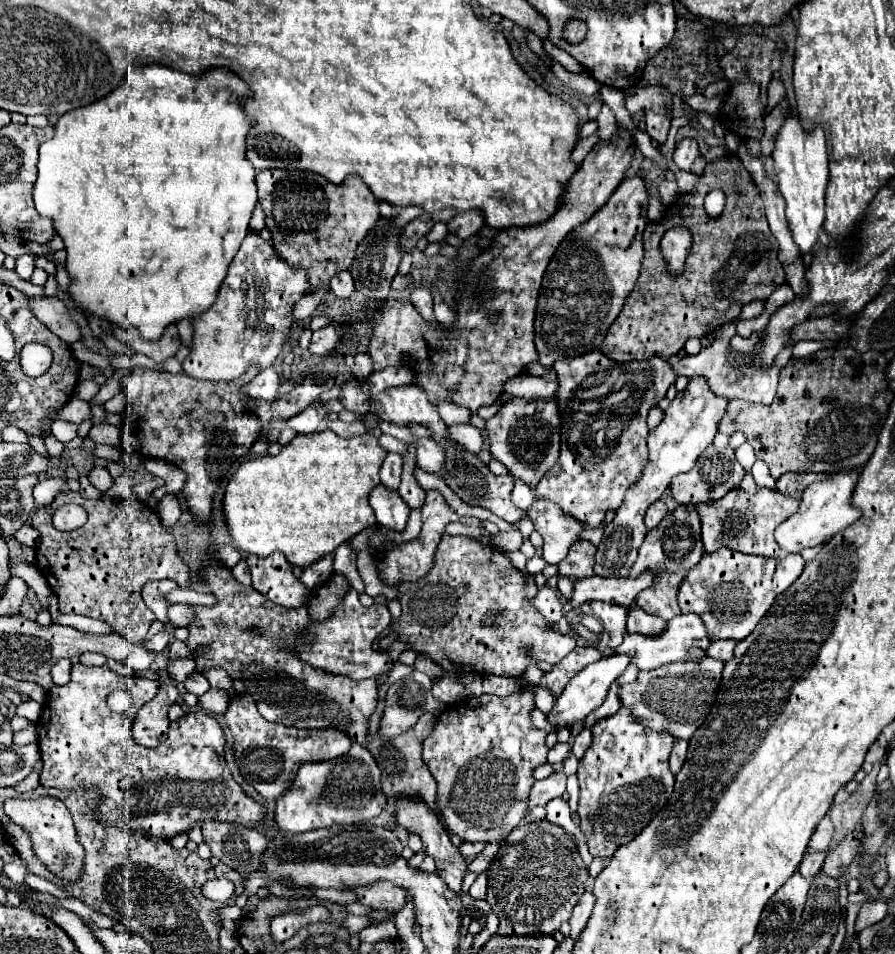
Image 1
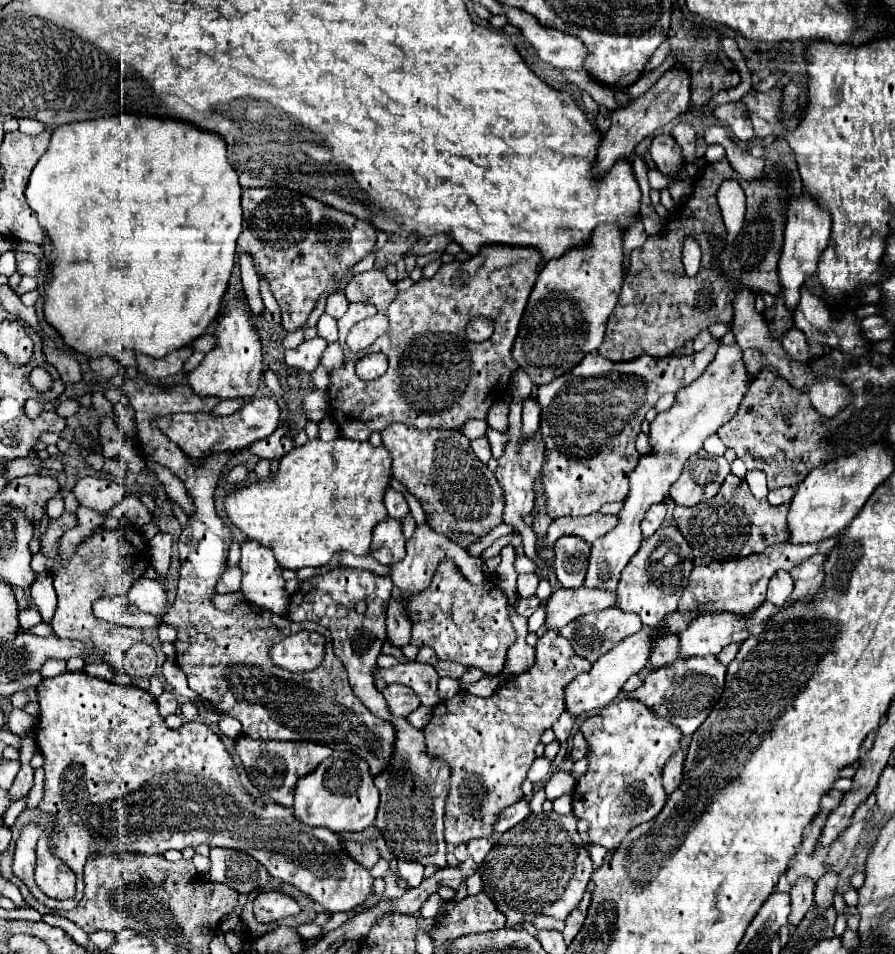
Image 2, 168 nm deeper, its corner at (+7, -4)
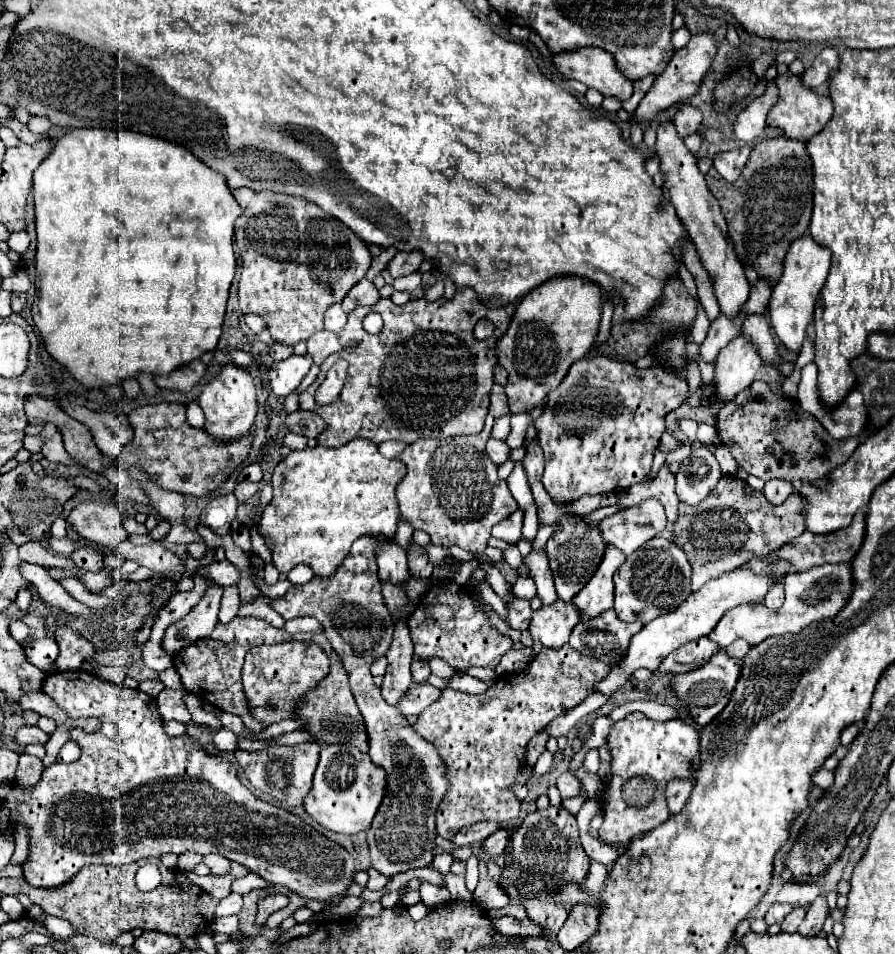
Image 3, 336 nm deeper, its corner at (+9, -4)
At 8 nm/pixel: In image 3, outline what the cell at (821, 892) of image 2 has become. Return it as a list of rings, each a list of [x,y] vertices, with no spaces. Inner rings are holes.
[[[820,895],[814,903],[810,903],[802,925],[798,927],[798,933],[804,935],[804,937],[818,935],[822,931],[822,925],[824,925],[826,917],[828,917],[828,905],[826,905],[826,899]]]

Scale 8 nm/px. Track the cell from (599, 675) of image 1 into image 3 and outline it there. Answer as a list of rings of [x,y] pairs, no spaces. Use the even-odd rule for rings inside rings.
[[[778,561],[770,567],[770,571],[762,571],[762,573],[754,573],[748,565],[742,565],[734,571],[728,571],[716,579],[710,579],[708,583],[704,583],[700,587],[700,591],[696,593],[690,593],[690,597],[680,603],[680,607],[676,607],[672,613],[668,615],[662,615],[650,623],[646,623],[642,627],[640,633],[636,633],[630,641],[630,647],[628,647],[628,653],[626,657],[622,659],[620,665],[614,665],[610,675],[600,681],[596,685],[596,691],[604,693],[604,695],[612,695],[616,693],[626,681],[628,677],[640,669],[640,667],[646,667],[650,671],[656,671],[658,665],[666,659],[668,653],[672,653],[676,647],[682,647],[684,643],[692,641],[692,639],[700,639],[700,637],[706,637],[712,633],[712,629],[716,627],[716,623],[722,619],[722,615],[726,611],[730,611],[732,607],[738,607],[742,603],[750,605],[750,607],[756,607],[764,601],[766,593],[770,591],[770,587],[776,583],[776,581],[782,581],[788,573],[794,573],[792,565],[788,561]]]

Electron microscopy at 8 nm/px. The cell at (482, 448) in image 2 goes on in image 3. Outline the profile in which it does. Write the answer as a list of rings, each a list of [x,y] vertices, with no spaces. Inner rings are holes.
[[[490,439],[488,445],[486,445],[486,453],[488,453],[488,457],[490,457],[496,465],[502,465],[502,463],[508,461],[508,457],[510,457],[510,447],[508,447],[504,441]]]

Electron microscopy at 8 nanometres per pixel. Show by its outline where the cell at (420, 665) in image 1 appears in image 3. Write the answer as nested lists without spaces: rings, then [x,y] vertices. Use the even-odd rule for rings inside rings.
[[[352,439],[350,443],[328,449],[322,445],[316,445],[314,449],[302,449],[292,451],[286,459],[278,463],[278,467],[272,473],[272,487],[274,487],[274,499],[262,513],[260,523],[260,535],[264,539],[272,539],[276,543],[274,549],[274,567],[280,573],[288,573],[300,563],[306,563],[314,569],[314,575],[332,575],[336,567],[344,561],[348,555],[352,543],[366,535],[384,535],[388,539],[394,537],[400,509],[396,503],[396,485],[404,479],[404,465],[398,459],[386,459],[380,455],[376,443],[368,443],[368,439]]]

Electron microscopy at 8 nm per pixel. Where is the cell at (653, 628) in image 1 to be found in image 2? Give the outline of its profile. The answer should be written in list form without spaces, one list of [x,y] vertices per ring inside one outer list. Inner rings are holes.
[[[658,631],[654,643],[650,645],[650,663],[654,667],[670,665],[678,657],[678,637],[670,631]]]

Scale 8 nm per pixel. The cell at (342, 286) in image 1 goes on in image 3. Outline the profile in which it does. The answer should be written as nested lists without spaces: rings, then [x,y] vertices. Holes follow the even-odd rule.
[[[332,305],[328,311],[326,311],[326,317],[324,317],[324,327],[332,333],[338,333],[346,323],[346,313],[342,311],[340,305]]]

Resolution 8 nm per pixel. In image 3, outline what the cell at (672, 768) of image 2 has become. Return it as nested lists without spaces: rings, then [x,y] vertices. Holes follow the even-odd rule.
[[[674,779],[668,783],[666,787],[666,799],[668,799],[668,807],[670,813],[680,813],[682,807],[686,805],[690,793],[692,793],[692,781],[684,781],[684,779]]]

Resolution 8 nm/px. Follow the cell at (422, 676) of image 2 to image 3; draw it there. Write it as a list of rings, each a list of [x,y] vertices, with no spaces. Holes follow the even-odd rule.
[[[414,661],[412,663],[412,677],[416,683],[426,683],[430,677],[430,665],[426,661]]]

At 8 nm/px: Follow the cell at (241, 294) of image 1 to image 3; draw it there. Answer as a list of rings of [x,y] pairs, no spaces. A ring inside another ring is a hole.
[[[234,365],[224,367],[222,373],[216,375],[216,379],[208,387],[204,387],[200,395],[200,407],[206,417],[202,429],[208,435],[212,435],[212,439],[234,441],[248,435],[254,429],[254,417],[256,417],[256,387],[252,377],[242,367]]]

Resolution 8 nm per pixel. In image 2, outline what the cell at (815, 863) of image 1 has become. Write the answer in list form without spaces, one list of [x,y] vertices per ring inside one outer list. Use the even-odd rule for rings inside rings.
[[[798,877],[798,881],[790,887],[790,897],[792,897],[790,925],[796,925],[802,921],[802,917],[814,903],[814,881],[810,877]]]

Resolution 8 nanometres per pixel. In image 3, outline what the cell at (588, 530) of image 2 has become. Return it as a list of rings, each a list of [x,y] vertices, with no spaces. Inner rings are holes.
[[[646,499],[630,509],[606,517],[598,527],[610,545],[624,551],[624,555],[630,555],[666,527],[666,515],[658,499]]]

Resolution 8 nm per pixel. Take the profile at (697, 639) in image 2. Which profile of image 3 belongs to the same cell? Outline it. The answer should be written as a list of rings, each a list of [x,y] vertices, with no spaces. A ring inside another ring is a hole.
[[[836,563],[836,565],[820,565],[808,571],[792,573],[784,578],[784,588],[785,601],[780,611],[770,611],[764,605],[758,607],[740,605],[728,611],[720,619],[720,623],[708,635],[708,639],[716,641],[722,649],[726,649],[734,639],[744,639],[754,647],[756,643],[762,643],[772,635],[798,633],[810,623],[834,619],[836,613],[844,609],[844,603],[848,603],[848,595],[852,595],[852,567],[848,567],[848,563]]]

